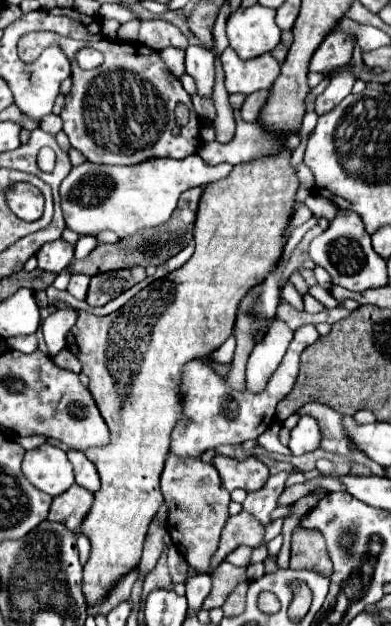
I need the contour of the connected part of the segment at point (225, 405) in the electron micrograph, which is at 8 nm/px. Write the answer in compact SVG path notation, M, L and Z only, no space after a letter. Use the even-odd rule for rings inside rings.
M309 324L299 328L287 348L283 362L271 376L267 390L261 394L251 394L249 390L235 392L229 386L225 386L225 378L215 374L207 364L199 360L191 360L187 368L183 368L183 380L179 384L183 418L177 422L177 426L171 432L169 452L177 454L179 458L201 458L203 452L217 450L221 444L243 444L263 434L275 420L277 402L281 402L295 384L301 352L307 346L311 346L317 338L319 338L319 332L315 330L315 326Z

